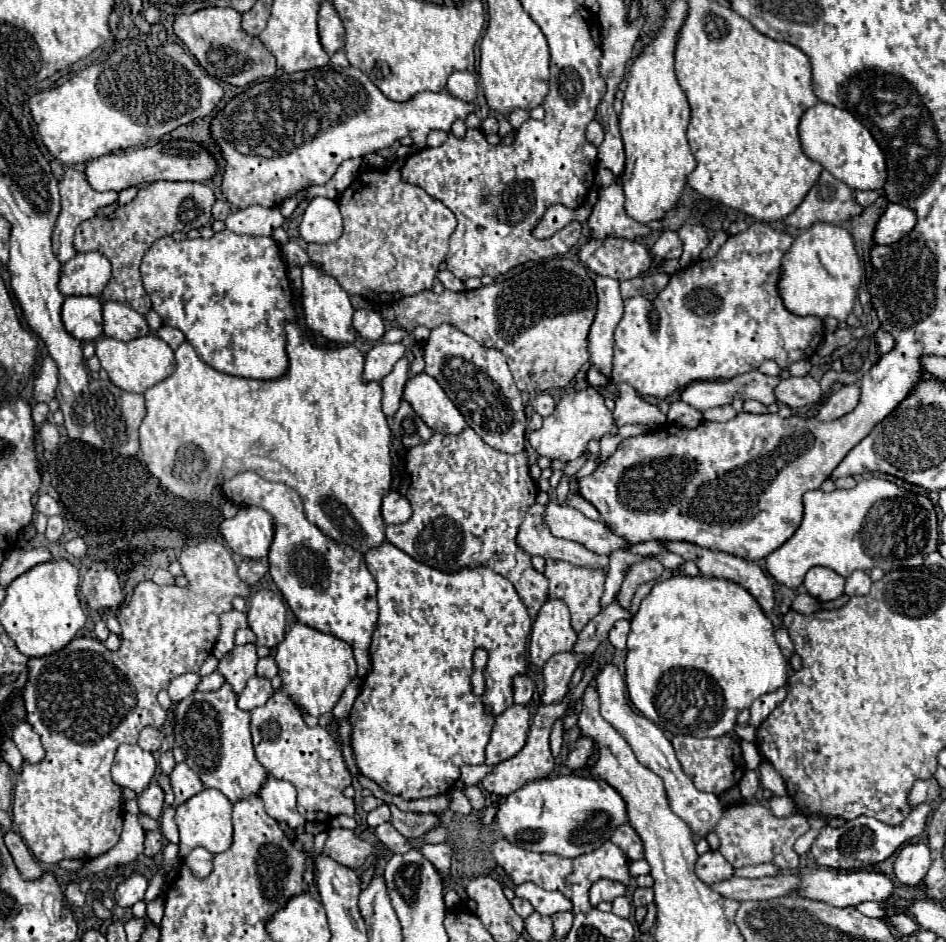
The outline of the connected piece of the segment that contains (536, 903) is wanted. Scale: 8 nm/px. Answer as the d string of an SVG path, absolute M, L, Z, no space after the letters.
M521 883L515 889L515 895L521 899L527 899L537 913L541 915L553 915L559 911L571 911L569 899L565 899L559 891L547 891L541 889L535 883Z

